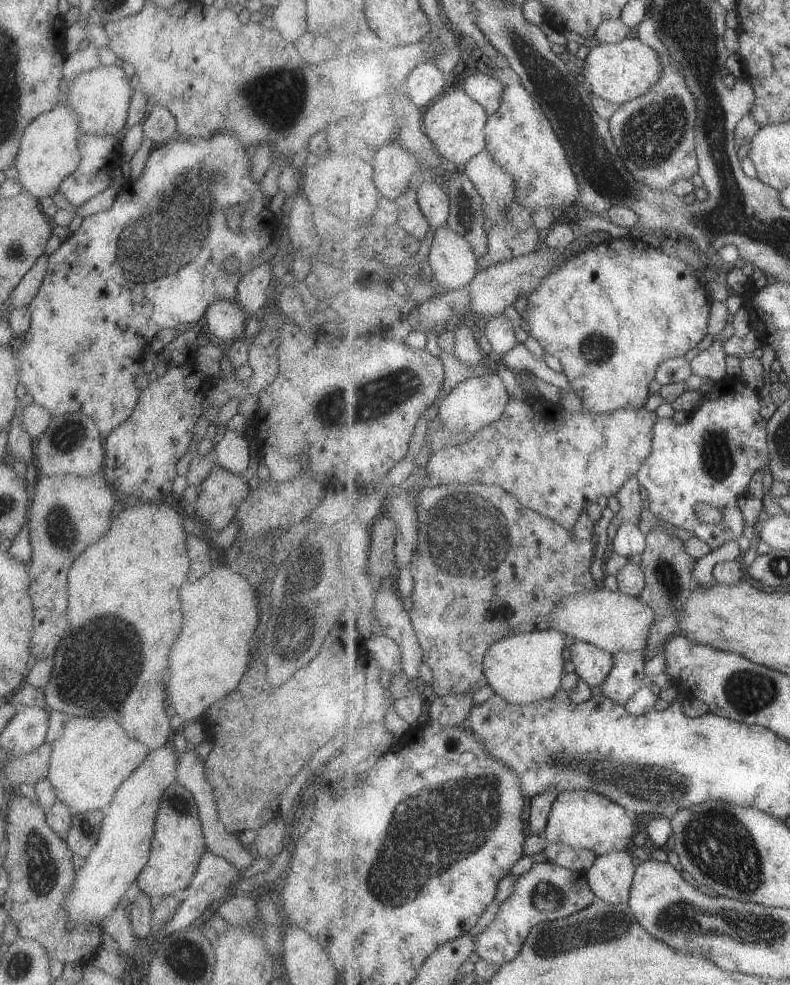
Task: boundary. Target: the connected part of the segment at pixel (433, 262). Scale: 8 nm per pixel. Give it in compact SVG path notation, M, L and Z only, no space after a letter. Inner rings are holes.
M438 227L433 234L433 241L428 254L428 264L432 269L434 286L443 285L447 290L461 289L476 277L478 256L471 243L451 227Z

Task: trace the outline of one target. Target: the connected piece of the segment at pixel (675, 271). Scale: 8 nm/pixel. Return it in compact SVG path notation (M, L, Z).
M631 236L610 238L601 244L591 245L587 250L571 257L566 264L554 271L543 282L542 285L527 298L527 311L524 318L528 322L529 336L535 338L541 348L556 357L562 365L563 372L567 375L571 388L578 392L584 400L584 410L587 413L611 414L617 409L642 409L647 404L647 398L651 394L649 384L656 379L656 374L661 363L666 360L683 357L691 348L695 348L699 342L706 341L709 332L709 312L711 312L712 299L705 290L704 284L698 280L698 275L693 273L693 268L674 257L663 253L656 247L646 242L631 238Z

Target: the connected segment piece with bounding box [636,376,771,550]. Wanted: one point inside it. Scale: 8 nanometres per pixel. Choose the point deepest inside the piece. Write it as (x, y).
(711, 458)

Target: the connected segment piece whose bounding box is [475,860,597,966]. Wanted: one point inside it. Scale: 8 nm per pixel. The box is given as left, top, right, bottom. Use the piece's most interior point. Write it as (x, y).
(549, 891)

